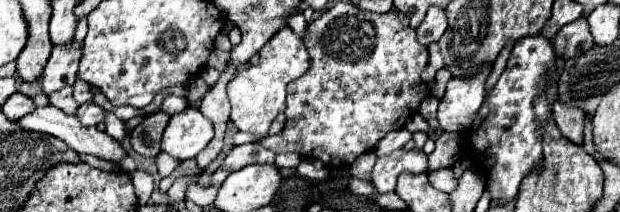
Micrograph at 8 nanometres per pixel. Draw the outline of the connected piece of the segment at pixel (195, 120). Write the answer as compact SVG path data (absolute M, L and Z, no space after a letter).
M188 106L184 112L170 118L162 136L162 152L178 160L196 158L196 154L208 146L212 136L212 122L202 116L198 108Z

